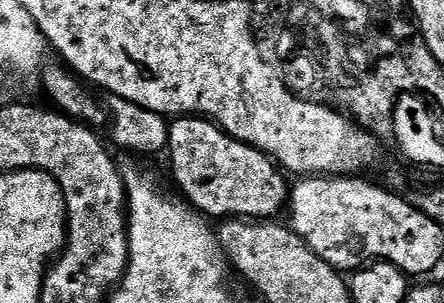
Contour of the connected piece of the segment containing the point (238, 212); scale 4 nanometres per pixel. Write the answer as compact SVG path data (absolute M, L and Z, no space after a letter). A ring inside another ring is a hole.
M181 115L170 124L168 157L177 176L177 185L185 192L184 200L206 218L273 219L280 209L282 212L288 206L291 185L285 182L286 174L279 171L278 166L265 154L251 145L236 141L220 125L200 115Z

